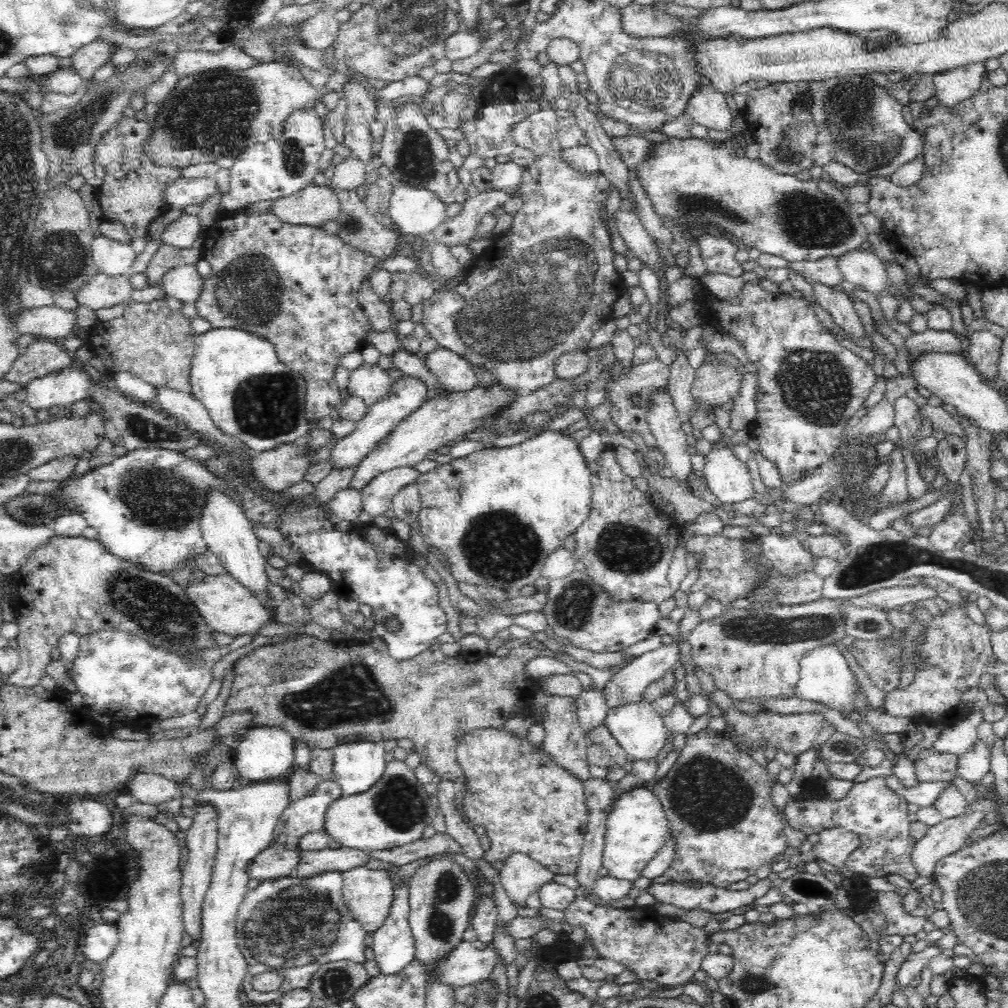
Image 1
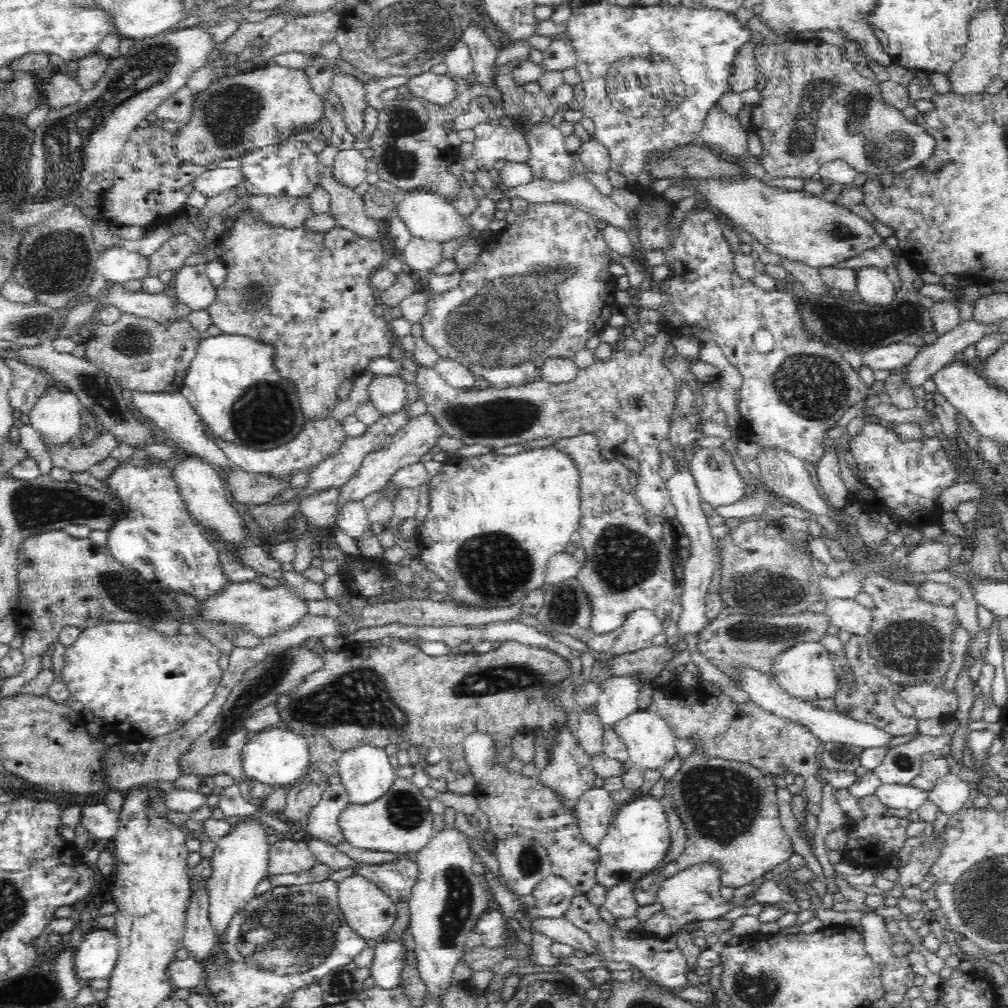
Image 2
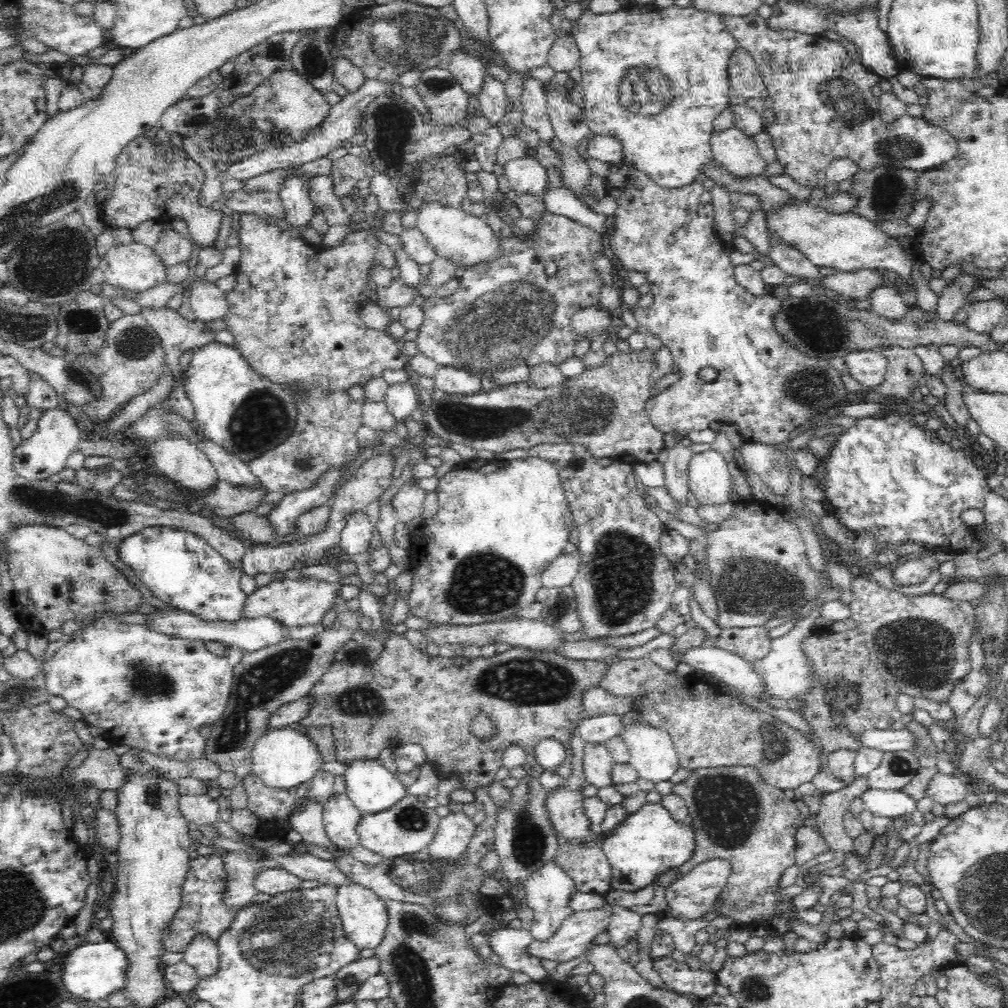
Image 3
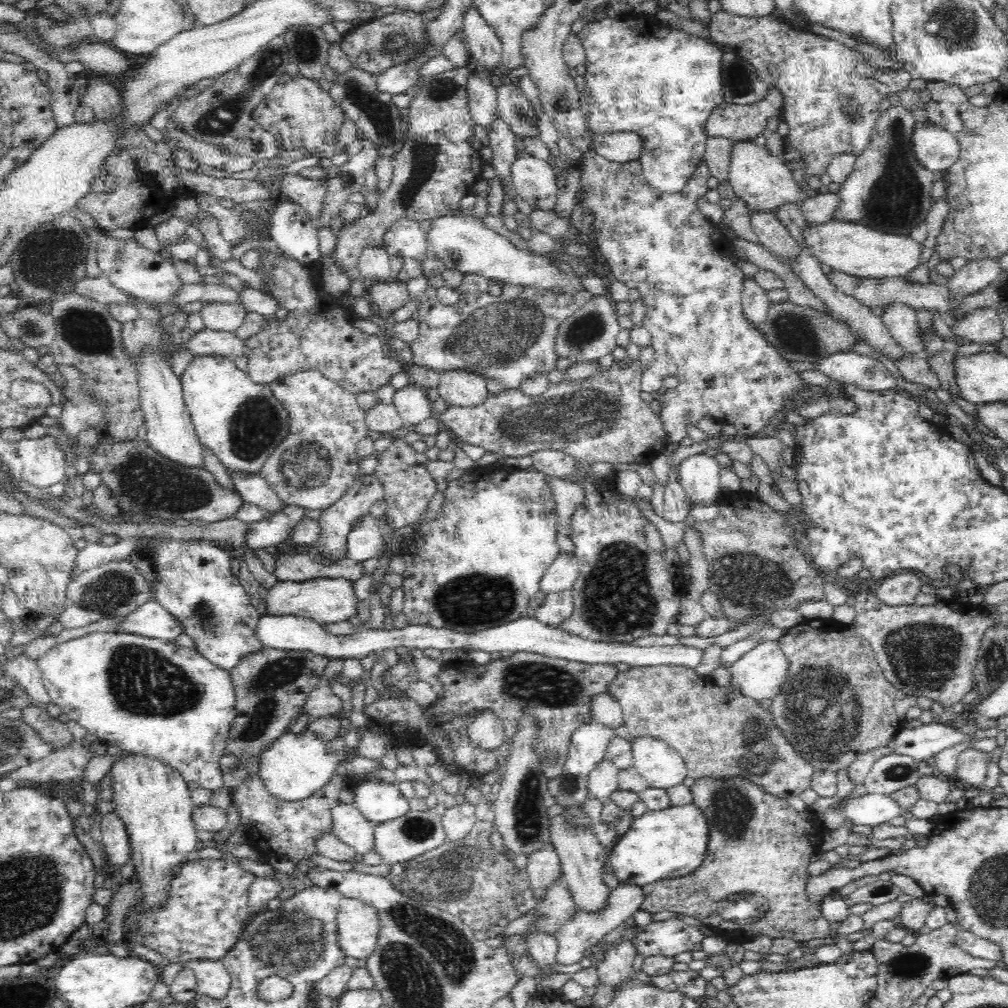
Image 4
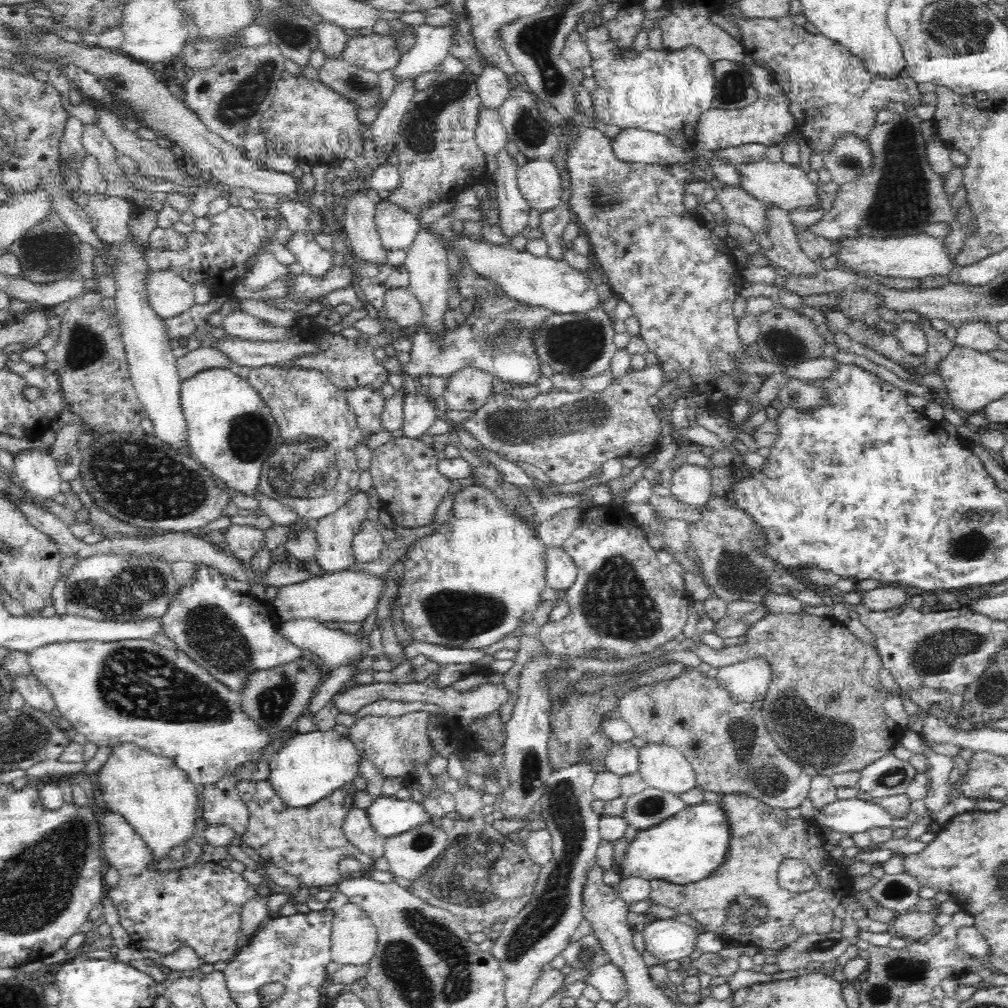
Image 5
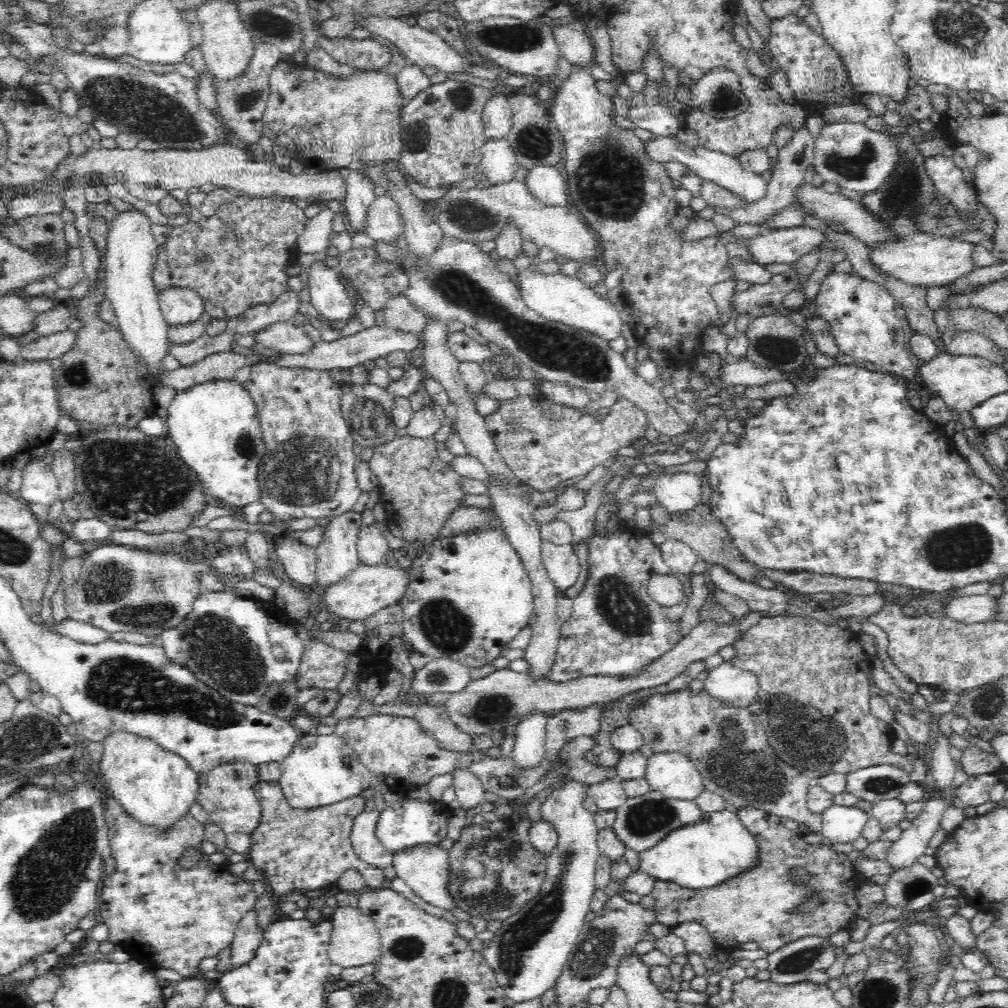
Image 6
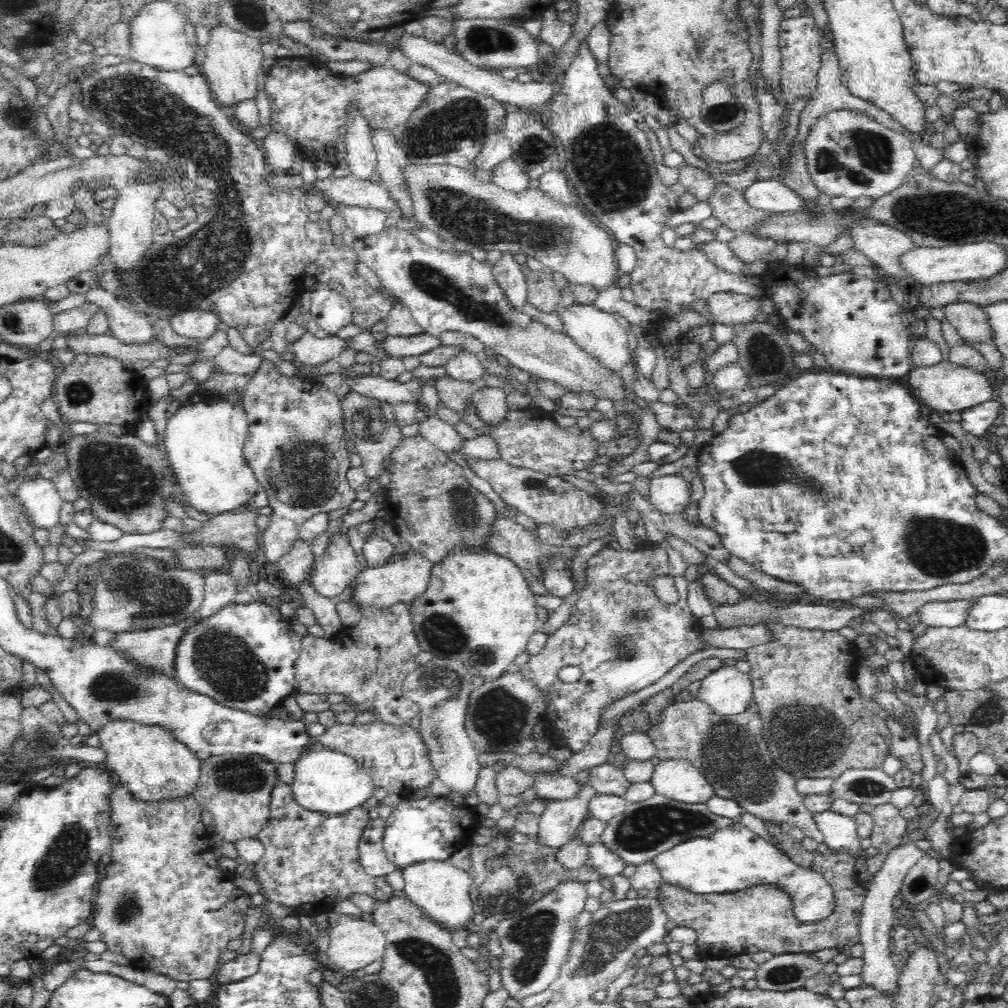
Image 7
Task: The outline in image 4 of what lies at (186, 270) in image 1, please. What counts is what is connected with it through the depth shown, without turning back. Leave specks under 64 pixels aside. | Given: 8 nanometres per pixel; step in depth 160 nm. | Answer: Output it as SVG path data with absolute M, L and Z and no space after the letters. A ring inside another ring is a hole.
M204 303L200 311L205 328L212 331L236 332L247 320L246 308L234 304Z

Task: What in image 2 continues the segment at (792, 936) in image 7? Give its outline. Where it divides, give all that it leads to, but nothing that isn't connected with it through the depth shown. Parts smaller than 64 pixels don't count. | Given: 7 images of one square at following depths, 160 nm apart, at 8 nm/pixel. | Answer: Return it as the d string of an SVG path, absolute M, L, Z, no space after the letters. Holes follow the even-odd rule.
M694 748L683 761L682 766L665 784L663 801L676 806L678 815L685 823L688 839L684 854L678 856L674 862L666 864L664 868L655 872L646 880L638 880L633 887L632 896L640 908L652 906L657 901L657 891L663 881L674 877L678 872L694 864L704 862L720 862L723 865L722 885L730 888L742 888L752 883L756 878L768 877L770 872L779 864L784 864L795 854L790 836L782 827L776 784L770 775L764 774L759 768L748 763L707 758L701 750Z

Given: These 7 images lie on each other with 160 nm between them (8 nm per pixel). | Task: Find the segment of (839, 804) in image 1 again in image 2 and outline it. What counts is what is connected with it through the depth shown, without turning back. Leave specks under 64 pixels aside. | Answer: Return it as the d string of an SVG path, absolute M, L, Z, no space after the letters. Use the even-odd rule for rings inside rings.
M873 795L866 796L859 800L859 807L865 817L860 820L852 820L850 824L844 825L848 831L847 850L844 852L844 859L850 864L860 866L865 869L878 869L889 866L890 861L898 855L909 838L907 827L910 820L907 817L885 816L888 809L880 803L880 800Z

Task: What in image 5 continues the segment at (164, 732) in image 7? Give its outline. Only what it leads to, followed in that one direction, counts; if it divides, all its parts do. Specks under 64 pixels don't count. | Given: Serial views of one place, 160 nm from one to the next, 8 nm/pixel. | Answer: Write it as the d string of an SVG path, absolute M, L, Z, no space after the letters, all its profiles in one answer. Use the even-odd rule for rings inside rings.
M122 741L112 747L107 762L95 775L94 780L100 786L108 810L120 814L136 830L136 833L143 837L148 847L155 853L156 860L162 858L166 852L170 852L172 846L178 846L180 842L197 838L195 828L198 802L196 784L190 780L184 770L178 768L174 759L158 756L132 741Z

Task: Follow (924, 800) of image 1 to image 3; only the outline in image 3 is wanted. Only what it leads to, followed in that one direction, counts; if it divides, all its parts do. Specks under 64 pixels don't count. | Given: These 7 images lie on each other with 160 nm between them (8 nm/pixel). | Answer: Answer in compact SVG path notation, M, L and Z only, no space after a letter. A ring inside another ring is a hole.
M868 789L862 796L863 809L872 816L896 818L916 810L916 802L900 791Z

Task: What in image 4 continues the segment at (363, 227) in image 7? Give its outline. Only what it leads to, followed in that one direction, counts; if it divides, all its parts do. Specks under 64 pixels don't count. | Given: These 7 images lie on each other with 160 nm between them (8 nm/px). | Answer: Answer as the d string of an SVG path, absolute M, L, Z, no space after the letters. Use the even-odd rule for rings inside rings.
M408 217L395 220L384 233L382 246L392 256L419 260L427 249L427 233Z

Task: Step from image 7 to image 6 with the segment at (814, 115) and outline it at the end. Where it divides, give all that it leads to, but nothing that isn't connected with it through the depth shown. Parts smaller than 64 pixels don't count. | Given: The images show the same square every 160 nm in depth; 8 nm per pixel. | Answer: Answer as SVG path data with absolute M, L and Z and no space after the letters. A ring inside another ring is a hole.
M802 122L800 128L794 131L790 140L778 149L778 161L774 168L771 169L771 177L768 180L768 190L766 190L766 198L758 200L758 202L740 205L739 207L722 207L714 206L715 214L723 214L731 218L737 224L758 224L771 217L777 210L790 206L794 203L794 194L796 190L804 183L804 174L808 170L808 166L812 164L814 156L815 143L814 136L808 130L808 122Z

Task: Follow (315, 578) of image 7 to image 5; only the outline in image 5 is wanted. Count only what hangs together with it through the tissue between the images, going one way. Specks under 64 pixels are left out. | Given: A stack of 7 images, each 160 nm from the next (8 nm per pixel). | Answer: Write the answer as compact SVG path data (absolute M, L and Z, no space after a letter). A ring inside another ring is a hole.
M359 491L340 510L314 523L315 537L319 544L315 557L325 574L344 572L354 564L353 538L360 532L361 524L367 520L366 513L374 503L373 492Z

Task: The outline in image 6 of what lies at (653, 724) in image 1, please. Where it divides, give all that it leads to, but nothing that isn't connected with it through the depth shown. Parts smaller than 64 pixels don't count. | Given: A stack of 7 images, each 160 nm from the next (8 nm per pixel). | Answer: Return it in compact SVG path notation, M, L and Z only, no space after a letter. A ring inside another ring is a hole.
M678 752L652 754L645 778L651 790L668 798L696 801L705 792L700 771L687 756Z

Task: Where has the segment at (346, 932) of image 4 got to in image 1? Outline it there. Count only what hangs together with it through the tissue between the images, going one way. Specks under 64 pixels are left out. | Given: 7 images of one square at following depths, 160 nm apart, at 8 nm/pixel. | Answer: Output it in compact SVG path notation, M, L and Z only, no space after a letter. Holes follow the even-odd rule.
M365 865L342 873L343 877L343 901L347 906L349 915L368 934L377 932L384 924L384 920L390 916L392 902L394 902L394 888L389 872L382 870L370 870Z

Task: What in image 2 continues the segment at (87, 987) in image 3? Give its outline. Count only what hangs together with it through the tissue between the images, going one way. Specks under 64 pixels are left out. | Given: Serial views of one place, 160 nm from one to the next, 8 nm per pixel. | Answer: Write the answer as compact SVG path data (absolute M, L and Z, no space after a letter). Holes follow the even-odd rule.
M95 927L74 950L74 974L81 984L110 980L120 953L118 938L112 931Z

